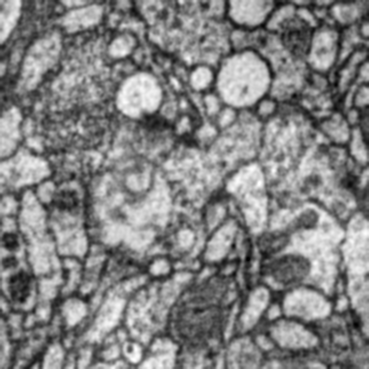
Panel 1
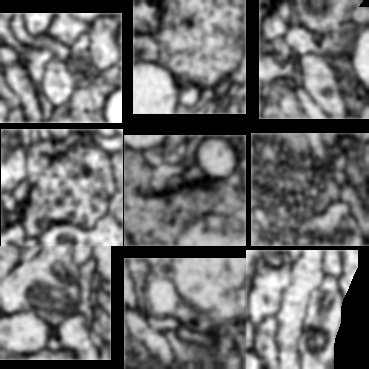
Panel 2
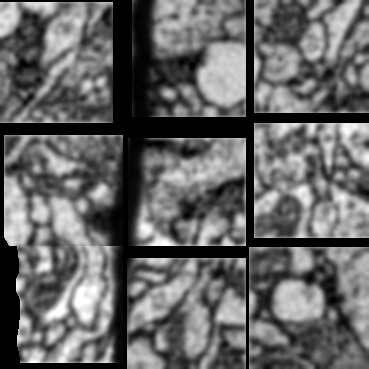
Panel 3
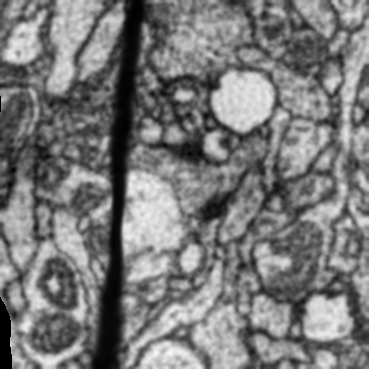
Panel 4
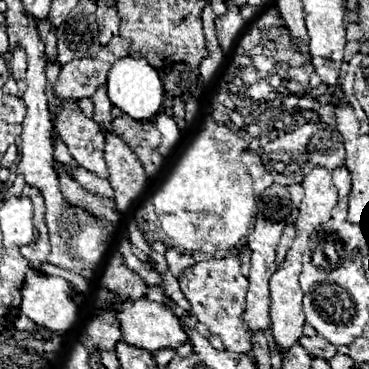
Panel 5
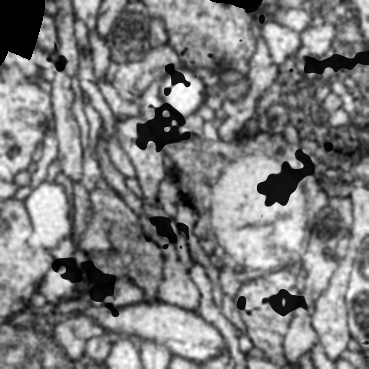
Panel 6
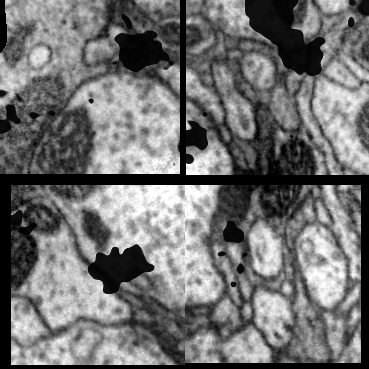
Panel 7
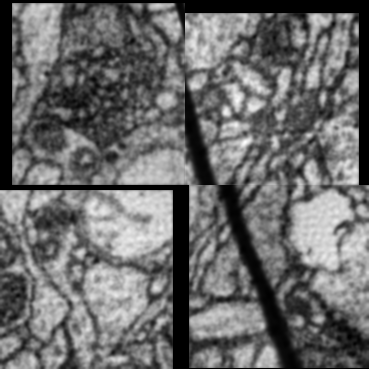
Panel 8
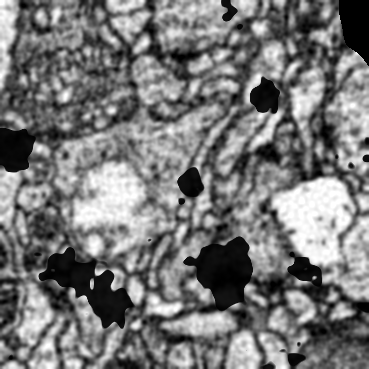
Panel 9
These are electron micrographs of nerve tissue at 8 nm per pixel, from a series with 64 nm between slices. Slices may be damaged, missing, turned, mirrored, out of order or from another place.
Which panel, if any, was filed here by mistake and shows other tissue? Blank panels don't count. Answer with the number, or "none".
7

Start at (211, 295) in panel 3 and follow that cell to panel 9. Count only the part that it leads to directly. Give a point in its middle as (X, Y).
(255, 252)

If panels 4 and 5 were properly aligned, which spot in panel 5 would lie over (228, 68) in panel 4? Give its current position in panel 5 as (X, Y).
(145, 55)

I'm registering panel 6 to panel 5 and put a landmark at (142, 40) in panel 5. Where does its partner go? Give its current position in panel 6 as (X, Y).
(192, 45)

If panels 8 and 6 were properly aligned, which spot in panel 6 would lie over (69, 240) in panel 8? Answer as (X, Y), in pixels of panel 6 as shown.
(314, 249)

